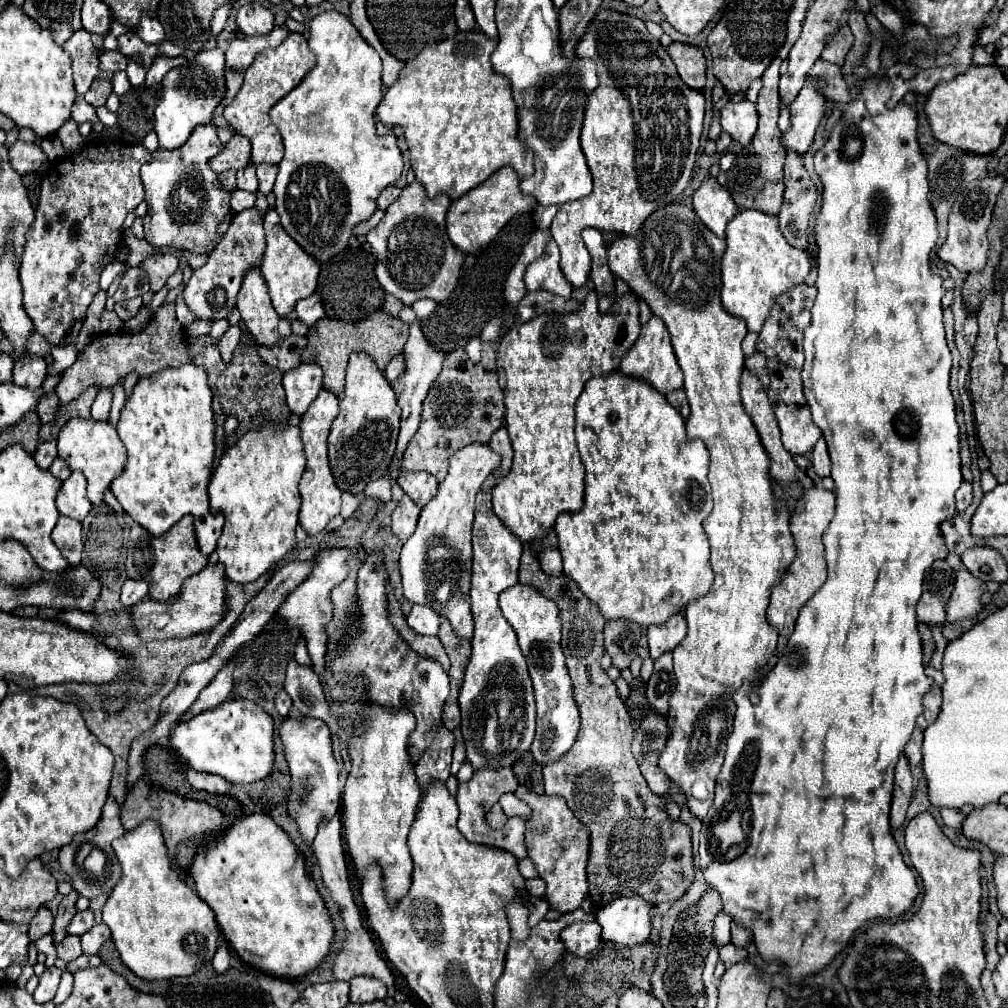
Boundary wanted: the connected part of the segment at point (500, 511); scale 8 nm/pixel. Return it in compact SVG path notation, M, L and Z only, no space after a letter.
M588 292L582 307L576 313L540 315L528 323L514 323L496 347L496 371L498 385L504 393L506 405L506 429L514 449L514 463L510 473L492 489L492 505L498 519L514 531L522 541L542 539L554 525L556 517L564 511L576 513L584 505L584 465L575 439L575 403L588 379L614 373L620 367L620 359L632 347L640 335L638 301L632 293L620 297L612 309L602 315L598 308L598 295Z

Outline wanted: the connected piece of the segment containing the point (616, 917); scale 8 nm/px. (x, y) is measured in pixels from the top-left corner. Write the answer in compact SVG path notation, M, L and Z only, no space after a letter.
M620 897L596 913L602 939L634 947L650 937L650 905L642 897Z

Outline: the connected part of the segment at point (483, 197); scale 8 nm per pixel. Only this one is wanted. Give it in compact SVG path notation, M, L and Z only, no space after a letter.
M504 167L504 169L496 171L488 181L478 185L476 189L472 189L466 195L452 201L452 205L446 213L446 231L448 231L448 237L450 237L452 245L456 245L458 251L462 251L462 253L482 251L484 247L488 247L496 239L498 231L514 215L528 213L528 211L534 211L538 207L536 199L526 197L526 195L520 193L518 183L520 183L518 175L514 171L510 171L508 167Z

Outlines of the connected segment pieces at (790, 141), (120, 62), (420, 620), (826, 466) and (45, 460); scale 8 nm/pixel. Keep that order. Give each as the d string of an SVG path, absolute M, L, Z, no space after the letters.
M806 77L804 87L798 97L790 103L790 121L792 127L782 135L782 145L794 149L798 155L804 155L814 139L814 131L820 119L826 113L826 97L822 95L818 83L812 77Z
M104 51L100 55L100 71L104 71L104 73L124 71L126 65L128 65L128 57L122 55L120 51Z
M414 605L410 615L406 617L406 621L420 635L436 635L438 633L440 615L434 609L426 607L426 605Z
M820 439L814 449L812 449L812 467L820 477L828 477L830 475L830 457L828 457L828 449L826 449L826 441Z
M50 439L50 441L38 445L38 451L34 453L34 461L36 461L38 467L50 469L52 461L56 459L56 455L58 455L58 451L56 451L56 439Z

